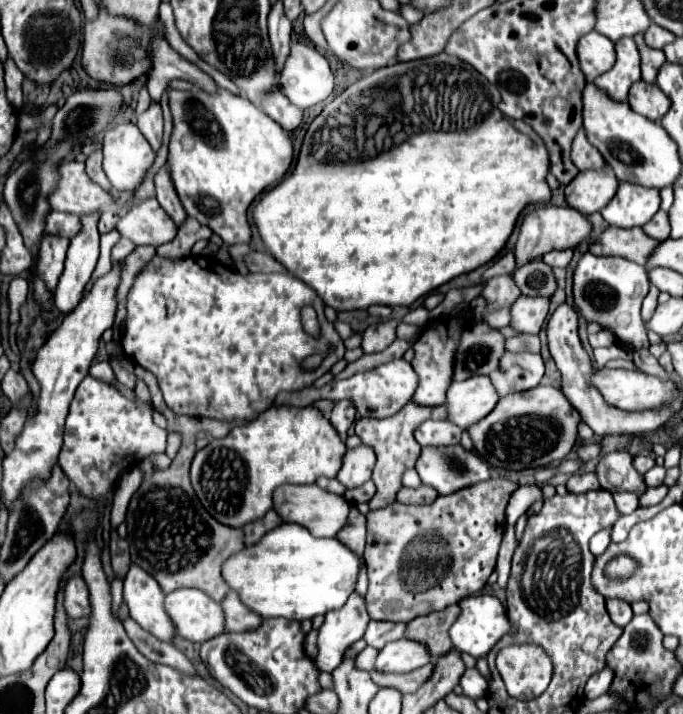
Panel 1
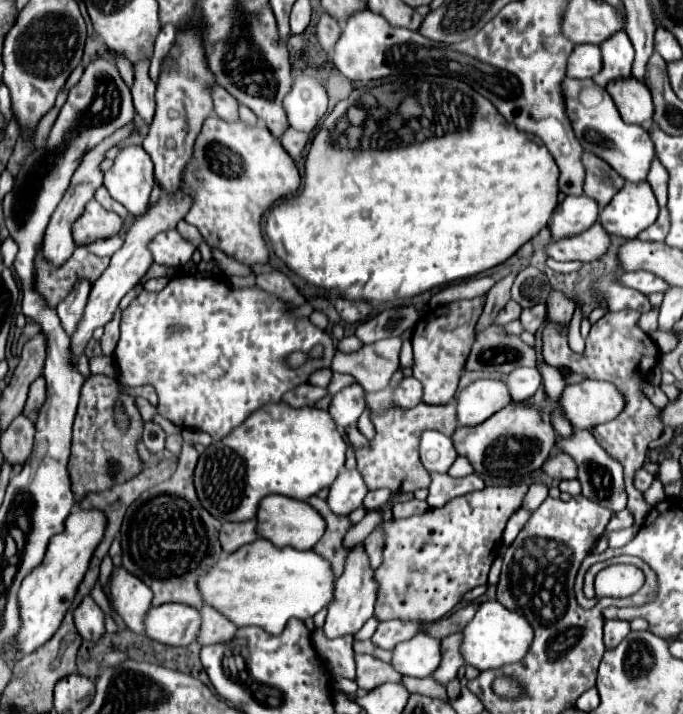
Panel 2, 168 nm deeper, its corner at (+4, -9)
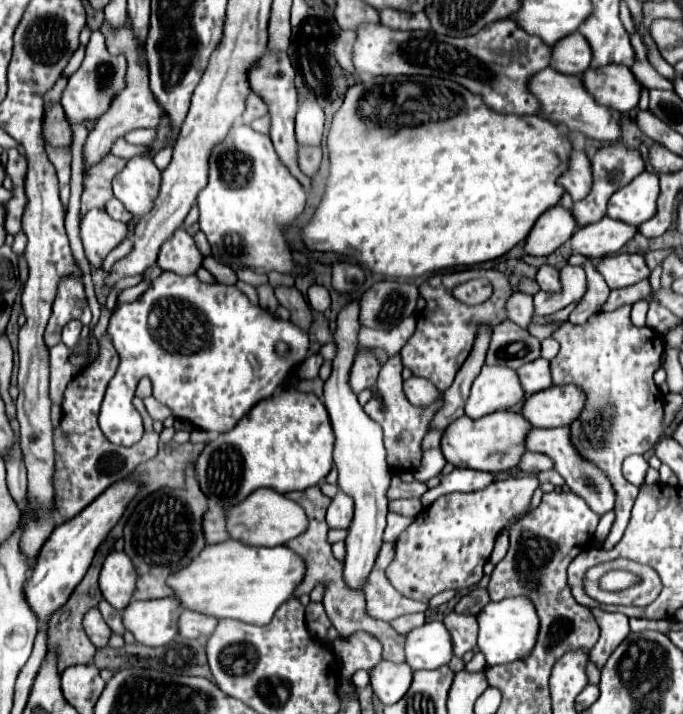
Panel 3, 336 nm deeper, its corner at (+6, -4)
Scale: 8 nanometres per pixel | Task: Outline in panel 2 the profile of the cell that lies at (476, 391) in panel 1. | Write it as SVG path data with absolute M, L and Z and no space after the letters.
M473 381L457 397L457 421L459 425L479 425L509 403L509 391L503 381Z

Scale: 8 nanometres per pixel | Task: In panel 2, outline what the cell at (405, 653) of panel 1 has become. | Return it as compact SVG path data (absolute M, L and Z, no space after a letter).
M421 633L409 641L399 643L391 653L391 667L409 677L429 677L433 667L437 667L441 661L439 641Z

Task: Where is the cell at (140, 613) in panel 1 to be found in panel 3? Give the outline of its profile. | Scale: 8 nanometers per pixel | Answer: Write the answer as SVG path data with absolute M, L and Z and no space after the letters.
M113 550L101 568L99 574L99 588L103 598L117 610L123 610L135 592L135 568L131 558L125 552Z

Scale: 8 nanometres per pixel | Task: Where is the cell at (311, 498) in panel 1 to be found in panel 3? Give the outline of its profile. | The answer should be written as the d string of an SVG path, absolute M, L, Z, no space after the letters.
M267 488L255 490L243 502L227 510L227 534L249 546L281 546L307 528L307 516L297 502L287 500L283 494Z

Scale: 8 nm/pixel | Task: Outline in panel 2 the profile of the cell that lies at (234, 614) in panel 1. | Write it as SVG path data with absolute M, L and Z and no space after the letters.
M205 605L201 609L201 635L199 635L199 643L201 645L213 645L213 643L225 643L231 641L237 633L237 625L229 623L229 619L225 615L221 615L215 607Z

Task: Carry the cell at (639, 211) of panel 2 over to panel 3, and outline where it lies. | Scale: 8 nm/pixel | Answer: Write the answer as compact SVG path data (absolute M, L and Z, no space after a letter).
M643 172L611 196L607 216L639 226L655 214L657 194L659 194L659 176L653 172Z

